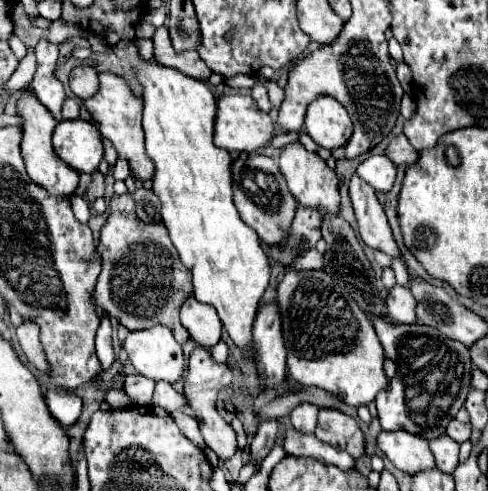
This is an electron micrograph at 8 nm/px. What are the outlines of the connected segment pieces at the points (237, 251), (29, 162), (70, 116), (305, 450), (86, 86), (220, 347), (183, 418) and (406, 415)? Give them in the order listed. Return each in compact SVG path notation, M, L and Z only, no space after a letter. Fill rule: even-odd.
M120 40L111 47L121 60L131 62L137 68L139 82L143 86L143 130L145 130L145 146L147 154L155 162L155 176L153 176L153 192L159 196L163 208L161 216L169 230L171 242L179 252L181 264L191 270L193 274L193 296L203 302L215 306L223 328L227 330L229 338L237 346L237 350L243 354L243 358L255 358L253 350L253 322L257 316L259 300L269 284L271 266L265 250L261 248L261 242L253 228L249 228L233 202L233 176L231 176L231 164L233 158L225 148L217 148L213 144L213 122L217 114L217 100L209 86L201 80L189 78L181 74L179 70L167 68L157 64L153 58L143 60L135 48L135 40Z
M27 92L23 94L23 98L19 100L19 116L23 118L23 142L21 142L21 154L27 166L27 174L33 182L37 182L41 188L49 190L51 194L59 196L59 198L71 198L77 190L79 184L79 174L67 166L67 162L63 162L61 158L57 158L55 150L53 150L53 130L57 126L57 120L49 114L49 110L45 106L41 106L41 102L35 98L35 94Z
M67 98L63 104L63 118L65 120L75 120L79 118L79 104L73 98Z
M287 430L283 432L281 438L283 438L283 450L287 454L309 456L313 460L339 466L343 472L355 466L355 460L347 452L335 450L333 446L317 440L317 436L313 434L301 434L297 430Z
M77 66L71 70L71 90L79 98L91 98L99 90L99 76L93 66Z
M219 341L215 346L210 348L213 359L218 363L226 363L228 359L229 348L225 342Z
M175 410L171 416L173 416L173 420L177 422L179 430L183 430L183 434L185 434L195 446L205 448L205 442L203 442L203 436L201 436L201 432L199 432L199 424L197 424L197 418L195 418L195 416L191 416L191 414L185 412L185 410Z
M369 316L377 336L385 348L387 358L397 364L397 374L391 386L379 392L377 418L385 432L409 430L425 440L435 440L445 434L445 426L455 418L465 404L471 386L471 358L469 348L443 338L431 326L423 324L389 324L377 316Z

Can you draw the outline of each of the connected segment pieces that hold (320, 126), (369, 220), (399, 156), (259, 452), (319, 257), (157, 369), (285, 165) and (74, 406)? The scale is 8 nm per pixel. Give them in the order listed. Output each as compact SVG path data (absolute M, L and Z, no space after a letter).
M321 96L311 102L305 116L305 130L315 144L335 150L345 146L353 134L353 122L347 110L333 98Z
M355 174L349 184L349 196L353 202L355 216L357 216L361 240L369 248L381 250L391 258L403 258L395 244L395 238L391 234L383 206L379 204L379 200L375 196L375 190Z
M399 134L391 144L389 144L389 148L385 150L385 154L387 154L387 158L391 160L391 162L395 162L397 166L399 164L415 164L417 162L417 158L419 158L419 152L409 144L409 140L403 136L403 134Z
M263 420L259 424L259 430L257 430L257 434L255 434L255 438L251 440L251 446L249 446L249 450L251 450L251 462L255 466L259 466L261 460L273 448L277 432L279 432L279 422L277 420Z
M315 248L299 254L301 258L295 258L289 268L293 270L323 270L323 254L319 254Z
M153 326L149 330L129 332L123 342L131 364L143 376L159 382L175 384L183 378L185 358L181 344L175 342L173 334L165 326Z
M299 142L287 144L279 156L279 168L287 180L289 192L295 196L295 200L301 206L317 210L321 216L323 214L339 214L339 202L341 202L339 178L331 168L327 168L327 164L315 152L305 150Z
M47 390L45 394L45 402L49 406L51 416L63 426L69 428L73 426L79 416L81 416L81 398L73 392L65 392L65 390Z

